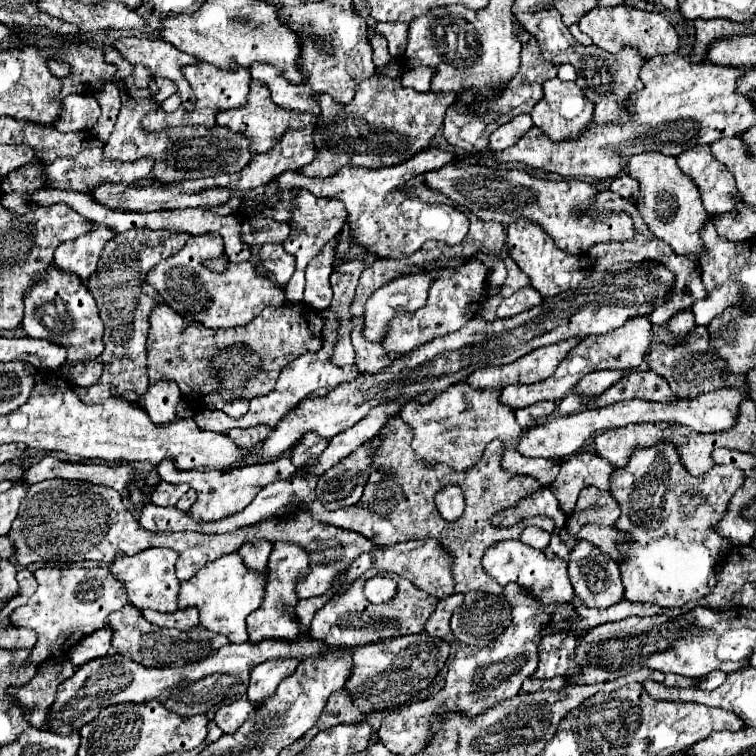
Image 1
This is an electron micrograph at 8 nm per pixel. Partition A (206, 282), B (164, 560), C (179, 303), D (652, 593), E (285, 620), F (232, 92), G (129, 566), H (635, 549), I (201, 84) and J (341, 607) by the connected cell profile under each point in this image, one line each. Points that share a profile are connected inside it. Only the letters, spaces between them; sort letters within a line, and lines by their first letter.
A C
B G
D H
E
F I
J

